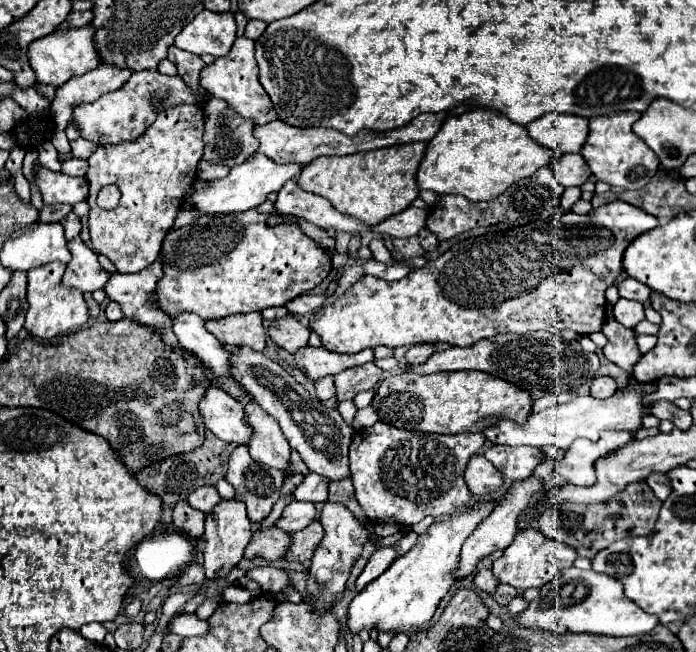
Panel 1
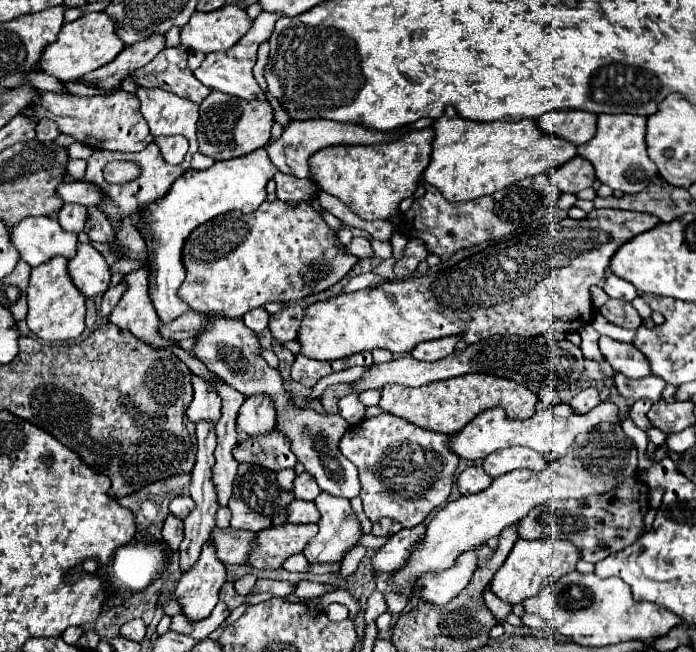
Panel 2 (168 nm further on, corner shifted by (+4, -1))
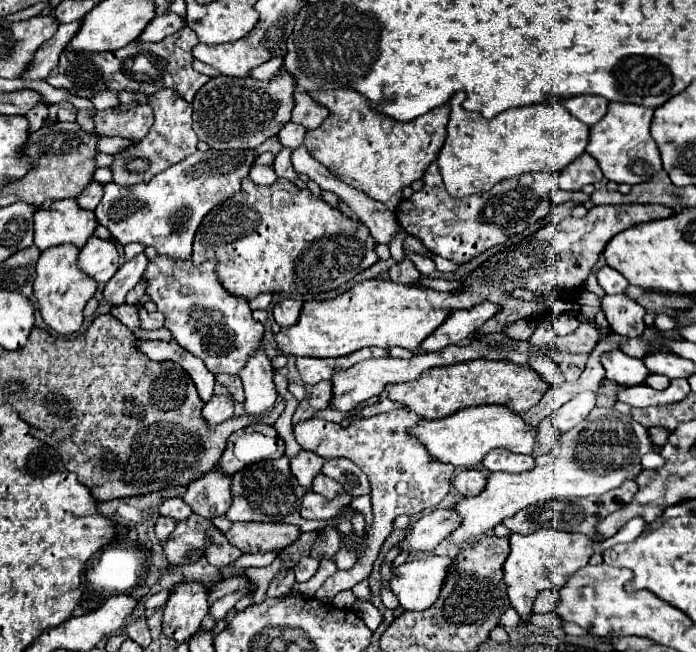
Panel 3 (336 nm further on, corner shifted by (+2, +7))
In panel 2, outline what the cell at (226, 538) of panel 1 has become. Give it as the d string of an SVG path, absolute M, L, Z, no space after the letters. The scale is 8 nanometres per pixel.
M212 541L204 543L202 555L196 565L182 575L176 587L176 599L188 619L204 619L218 603L218 591L226 583L226 565L216 557Z

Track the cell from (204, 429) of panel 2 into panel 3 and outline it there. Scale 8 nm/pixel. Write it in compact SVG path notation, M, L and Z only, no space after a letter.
M228 393L214 395L204 405L202 415L208 421L208 425L218 425L218 423L224 423L224 421L228 421L232 417L232 405L234 405L234 401L232 401L232 397Z

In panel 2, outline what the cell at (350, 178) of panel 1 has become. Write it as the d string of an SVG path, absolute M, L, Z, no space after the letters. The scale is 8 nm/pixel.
M432 127L406 133L394 143L382 145L338 145L320 149L310 157L310 173L320 191L338 197L358 217L366 221L386 219L398 211L402 199L412 197L424 169L430 163L430 145L434 139Z

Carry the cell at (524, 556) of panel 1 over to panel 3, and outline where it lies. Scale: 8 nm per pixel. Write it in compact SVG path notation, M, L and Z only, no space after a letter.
M635 517L620 528L616 535L602 543L592 543L582 533L566 533L560 529L540 529L530 535L510 535L510 555L504 563L504 581L508 585L510 605L520 615L520 625L528 625L532 615L532 601L542 589L562 589L572 573L588 563L594 553L602 554L606 549L620 543L628 543L639 537L646 528L641 517Z

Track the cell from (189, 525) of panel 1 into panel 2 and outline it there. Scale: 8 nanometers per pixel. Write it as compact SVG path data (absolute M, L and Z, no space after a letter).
M168 515L166 517L166 523L164 523L164 529L162 529L162 539L164 543L176 551L178 545L182 543L182 535L184 535L184 523L178 519L178 517L172 517Z

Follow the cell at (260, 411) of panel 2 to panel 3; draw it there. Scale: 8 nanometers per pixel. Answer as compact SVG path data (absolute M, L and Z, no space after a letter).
M262 339L262 345L258 345L254 355L250 355L246 365L238 371L238 377L244 383L244 393L246 393L244 409L248 415L264 415L274 407L278 391L272 381L272 375L274 369L270 359L266 357L264 339Z

